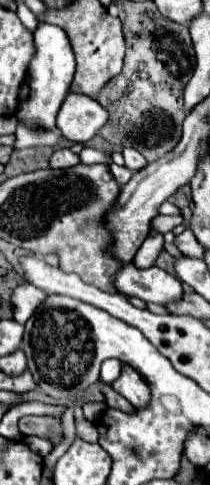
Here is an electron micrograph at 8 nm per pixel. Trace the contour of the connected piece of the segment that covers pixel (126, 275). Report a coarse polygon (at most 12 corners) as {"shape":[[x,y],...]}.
{"shape":[[124,264],[118,294],[162,306],[182,294],[180,280],[156,266]]}

